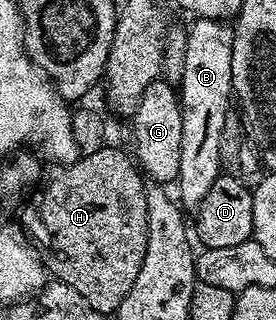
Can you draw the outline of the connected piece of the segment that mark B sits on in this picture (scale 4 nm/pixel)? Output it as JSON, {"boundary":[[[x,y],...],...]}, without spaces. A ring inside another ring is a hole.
{"boundary":[[[204,17],[192,23],[186,36],[182,78],[178,83],[182,110],[182,166],[178,166],[178,200],[188,210],[199,208],[210,186],[214,186],[214,182],[222,175],[219,143],[233,95],[230,74],[230,54],[233,48],[231,27],[223,21]]]}

